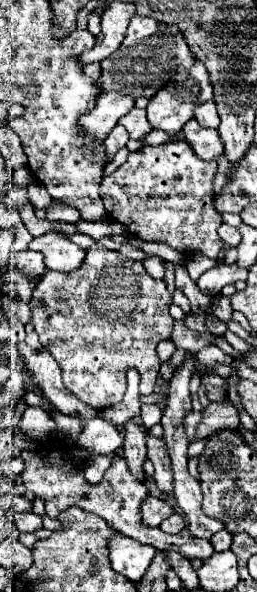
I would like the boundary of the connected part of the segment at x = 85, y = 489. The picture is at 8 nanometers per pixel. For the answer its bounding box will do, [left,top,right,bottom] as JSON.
[20,445,214,561]

